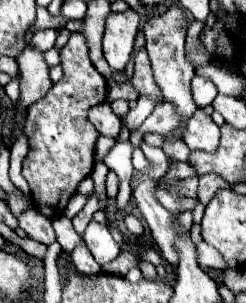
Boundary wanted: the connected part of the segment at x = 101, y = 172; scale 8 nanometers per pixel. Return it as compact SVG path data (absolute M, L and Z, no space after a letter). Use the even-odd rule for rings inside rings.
M96 162L93 170L90 174L91 179L94 182L94 192L97 194L100 200L100 210L107 213L106 202L107 196L105 191L105 181L108 174L109 168L105 166L103 162Z

